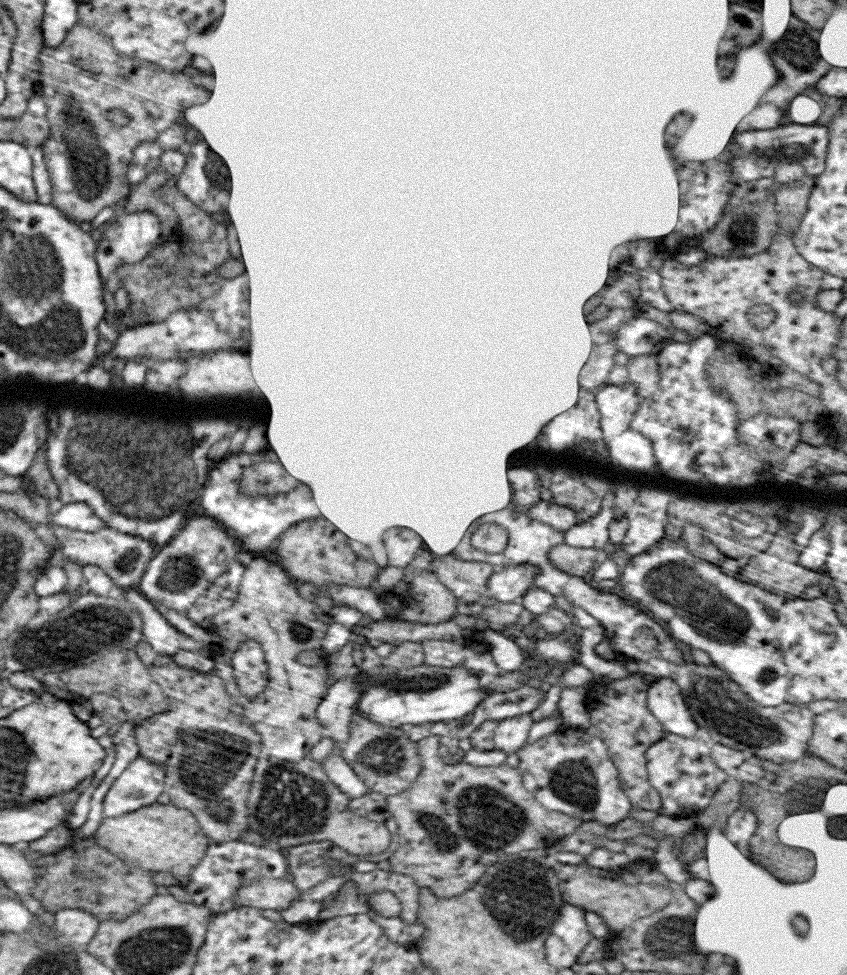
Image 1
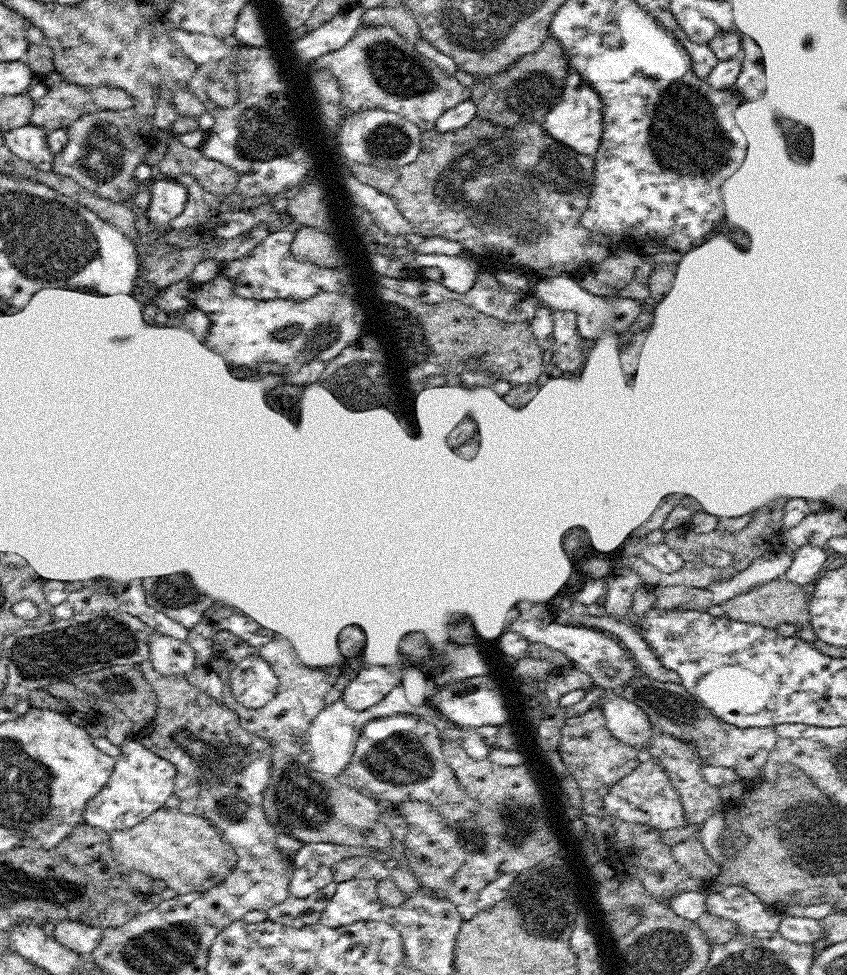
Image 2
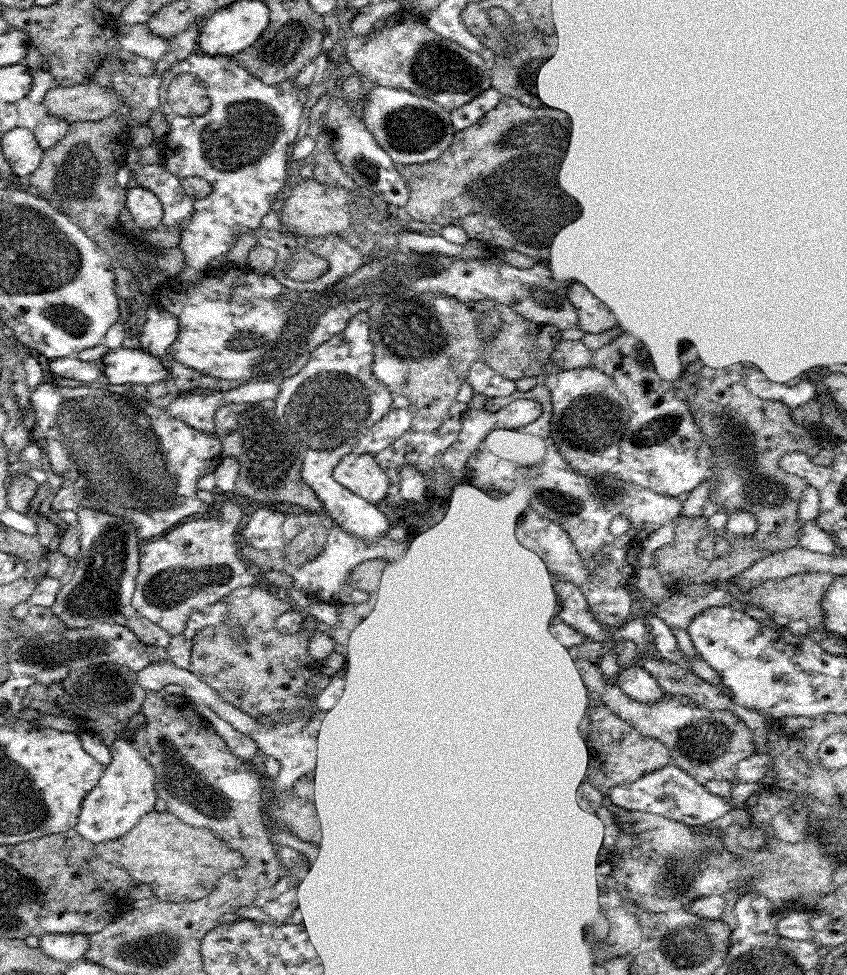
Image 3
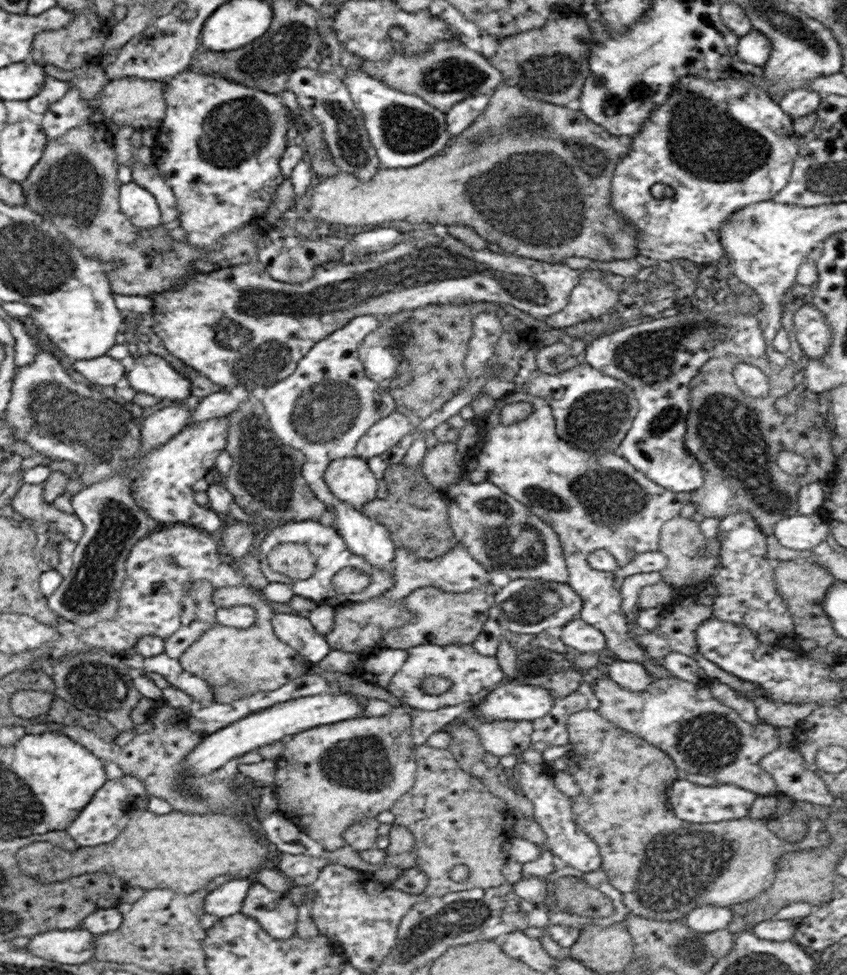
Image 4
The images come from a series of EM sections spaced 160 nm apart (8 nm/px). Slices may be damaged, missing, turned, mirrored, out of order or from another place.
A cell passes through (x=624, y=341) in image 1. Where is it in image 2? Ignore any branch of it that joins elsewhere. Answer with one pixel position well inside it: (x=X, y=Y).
(x=598, y=318)

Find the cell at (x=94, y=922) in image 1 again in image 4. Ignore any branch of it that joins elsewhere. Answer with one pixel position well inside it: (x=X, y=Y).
(x=74, y=946)

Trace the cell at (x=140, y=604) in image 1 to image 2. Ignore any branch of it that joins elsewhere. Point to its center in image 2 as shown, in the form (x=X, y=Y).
(x=172, y=657)

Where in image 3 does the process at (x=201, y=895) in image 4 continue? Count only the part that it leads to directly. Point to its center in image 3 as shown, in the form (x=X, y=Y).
(x=202, y=782)

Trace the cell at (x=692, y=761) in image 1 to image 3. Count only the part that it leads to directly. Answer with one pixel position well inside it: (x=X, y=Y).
(x=668, y=792)

